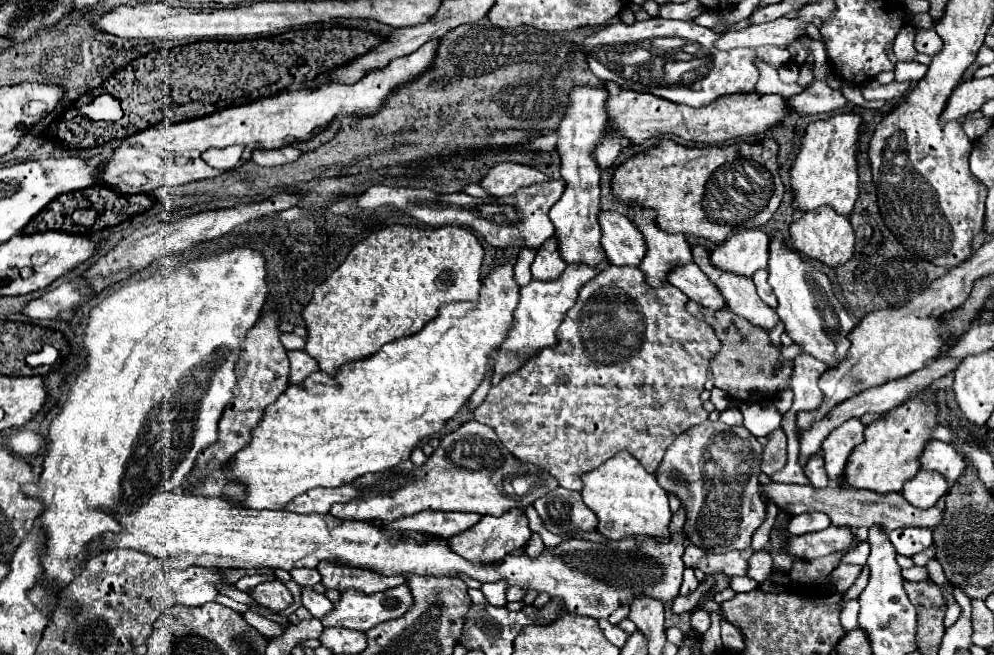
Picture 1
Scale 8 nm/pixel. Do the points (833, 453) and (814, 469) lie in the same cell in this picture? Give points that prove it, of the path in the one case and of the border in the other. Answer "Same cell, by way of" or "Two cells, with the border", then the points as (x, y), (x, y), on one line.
Two cells, with the border (820, 452), (821, 455), (823, 455), (824, 457), (825, 469), (828, 478), (831, 480), (831, 483)

